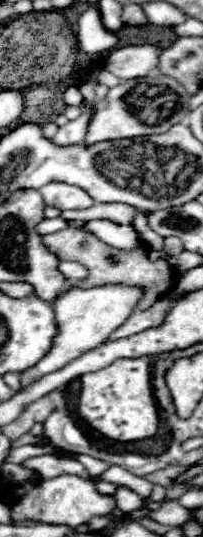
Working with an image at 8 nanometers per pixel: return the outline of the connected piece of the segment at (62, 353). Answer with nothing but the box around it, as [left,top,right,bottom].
[19,284,143,386]

